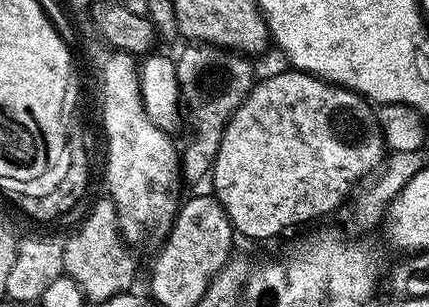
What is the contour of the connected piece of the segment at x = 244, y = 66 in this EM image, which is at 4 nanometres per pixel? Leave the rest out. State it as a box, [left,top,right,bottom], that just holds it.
[175,43,257,181]

